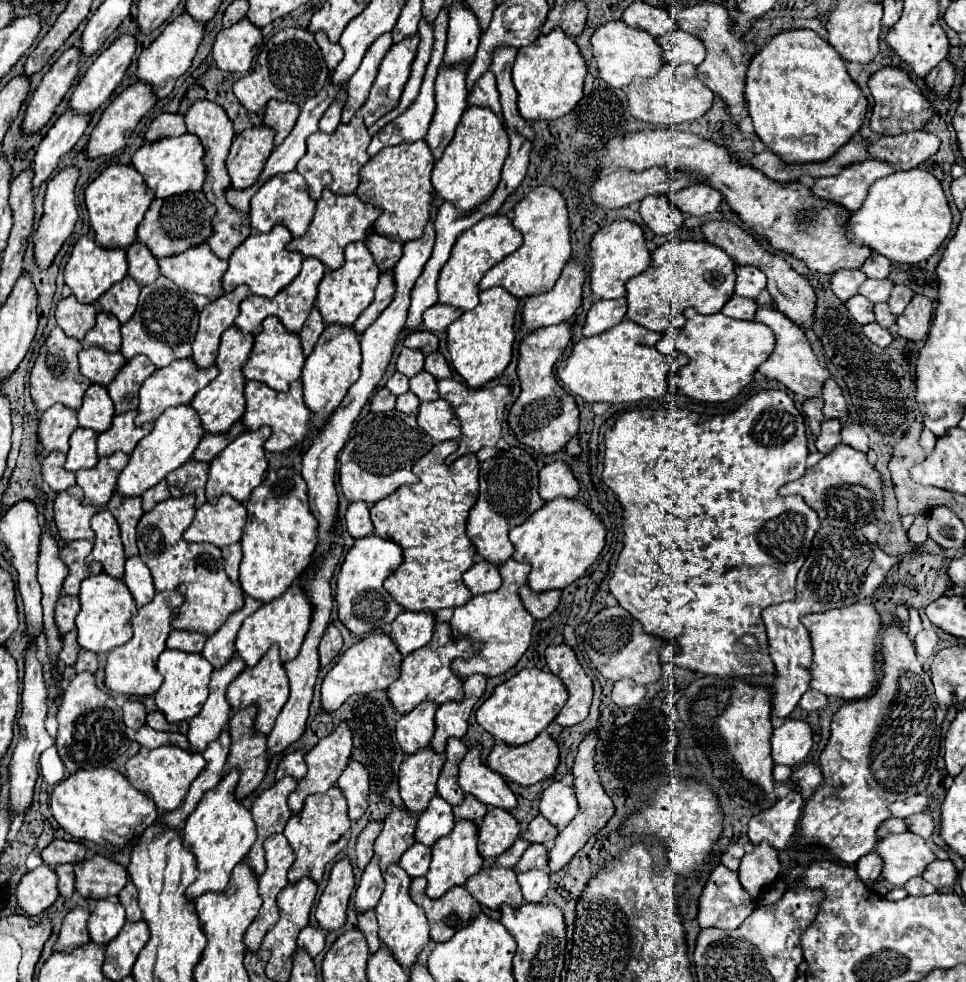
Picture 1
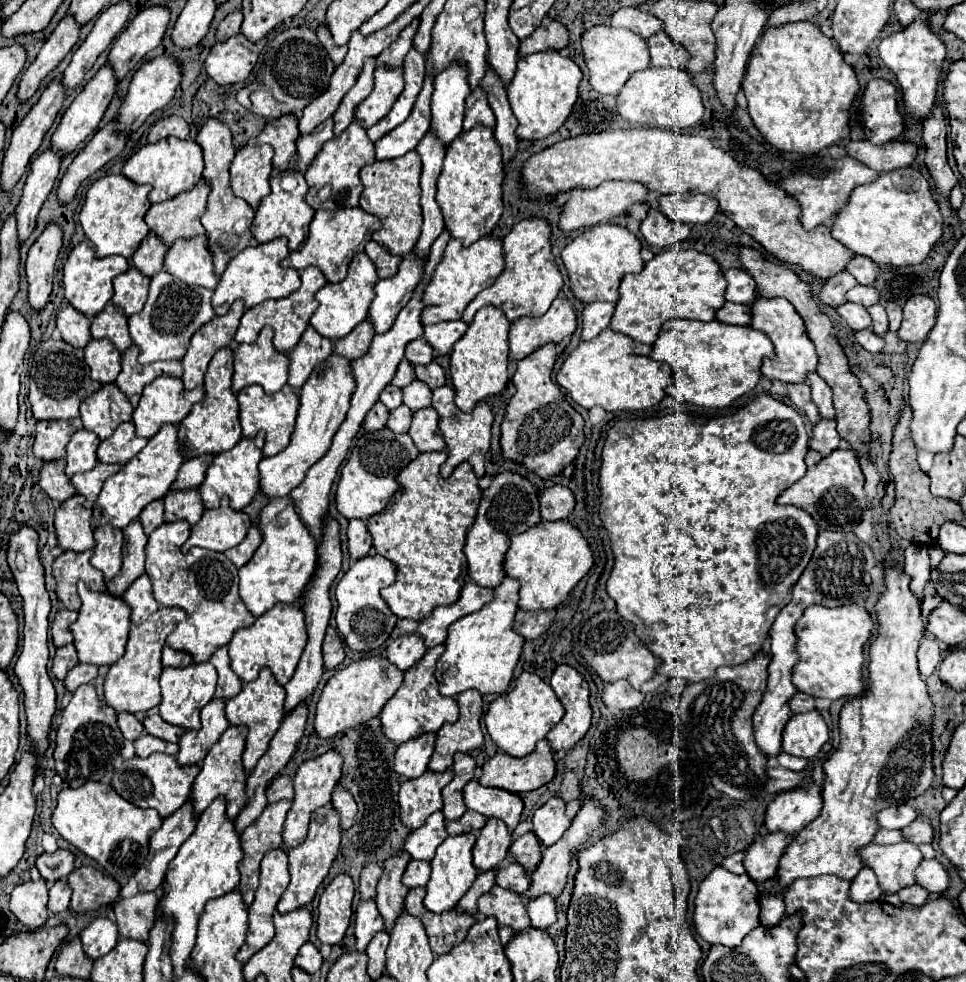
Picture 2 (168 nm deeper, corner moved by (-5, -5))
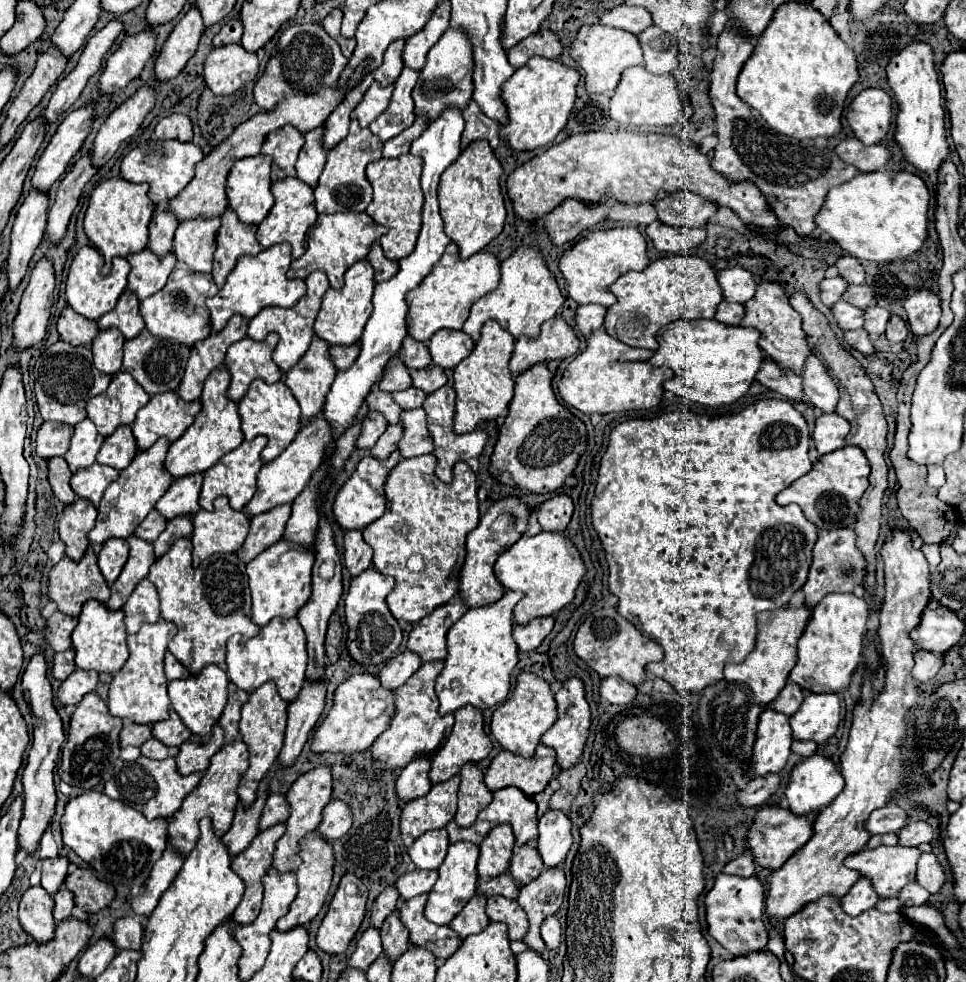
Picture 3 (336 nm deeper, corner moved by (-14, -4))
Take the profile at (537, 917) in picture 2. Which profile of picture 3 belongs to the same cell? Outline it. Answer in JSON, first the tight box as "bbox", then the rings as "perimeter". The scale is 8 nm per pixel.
{"bbox":[542,915,562,949],"perimeter":[[[550,915],[550,919],[546,919],[546,923],[542,923],[542,939],[550,949],[556,949],[560,945],[562,929],[560,929],[560,921],[554,915]]]}

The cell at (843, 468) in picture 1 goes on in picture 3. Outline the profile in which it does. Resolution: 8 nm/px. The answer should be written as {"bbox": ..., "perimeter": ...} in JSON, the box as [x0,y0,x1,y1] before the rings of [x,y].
{"bbox":[776,447,870,529],"perimeter":[[[842,447],[838,451],[832,451],[814,463],[812,471],[804,477],[796,479],[788,489],[778,493],[776,503],[778,505],[790,505],[796,503],[802,507],[804,515],[818,527],[818,529],[840,529],[840,527],[854,527],[856,513],[860,511],[860,497],[868,487],[868,475],[870,465],[868,459],[862,455],[858,447]]]}

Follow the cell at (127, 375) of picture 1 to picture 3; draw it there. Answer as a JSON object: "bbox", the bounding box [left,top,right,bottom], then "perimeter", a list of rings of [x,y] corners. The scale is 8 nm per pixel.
{"bbox":[124,329,190,395],"perimeter":[[[146,329],[136,339],[130,339],[124,343],[124,369],[136,379],[136,383],[144,387],[148,395],[174,391],[182,381],[188,357],[190,357],[190,347],[178,345],[174,341],[156,339]]]}

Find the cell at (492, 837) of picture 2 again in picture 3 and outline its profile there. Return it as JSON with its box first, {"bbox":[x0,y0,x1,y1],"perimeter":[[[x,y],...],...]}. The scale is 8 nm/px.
{"bbox":[478,823,514,879],"perimeter":[[[508,823],[496,825],[488,837],[480,843],[480,859],[478,859],[478,875],[482,879],[486,877],[498,877],[508,871],[510,855],[514,849],[514,835],[512,827]]]}

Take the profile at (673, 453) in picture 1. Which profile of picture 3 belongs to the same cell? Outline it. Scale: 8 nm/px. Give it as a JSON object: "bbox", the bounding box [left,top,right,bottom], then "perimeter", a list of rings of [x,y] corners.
{"bbox":[592,399,818,695],"perimeter":[[[762,399],[742,409],[736,415],[708,417],[708,415],[672,411],[656,419],[628,419],[612,429],[606,453],[600,463],[598,483],[592,499],[592,523],[602,539],[602,547],[606,551],[606,559],[610,565],[608,587],[610,593],[614,593],[620,599],[618,613],[626,617],[630,623],[634,623],[634,627],[638,627],[642,635],[650,637],[664,649],[664,659],[660,663],[650,663],[648,671],[674,685],[682,695],[700,693],[704,687],[720,681],[726,663],[742,663],[748,657],[748,653],[754,651],[756,647],[756,635],[758,635],[756,615],[762,611],[786,607],[790,597],[804,587],[812,563],[812,547],[818,541],[818,529],[814,529],[814,525],[806,519],[806,515],[798,505],[780,507],[776,503],[776,495],[812,469],[812,463],[808,459],[808,449],[810,449],[810,431],[806,419],[784,399]]]}

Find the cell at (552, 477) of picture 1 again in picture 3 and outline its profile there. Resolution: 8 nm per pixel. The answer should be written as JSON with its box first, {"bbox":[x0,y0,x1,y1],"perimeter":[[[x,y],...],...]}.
{"bbox":[538,495,574,531],"perimeter":[[[554,495],[538,507],[538,521],[544,531],[564,531],[570,523],[574,505],[568,495]]]}

